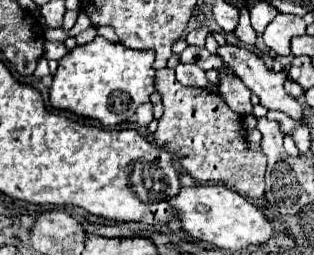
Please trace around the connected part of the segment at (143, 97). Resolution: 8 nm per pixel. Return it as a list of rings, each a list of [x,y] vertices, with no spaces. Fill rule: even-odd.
[[[97,36],[95,40],[87,42],[85,46],[73,48],[59,60],[59,68],[57,68],[57,72],[53,76],[53,84],[51,84],[49,102],[55,110],[69,110],[81,118],[97,120],[103,126],[121,124],[121,122],[125,122],[125,118],[129,118],[137,110],[137,106],[149,102],[149,96],[155,92],[153,60],[155,60],[155,54],[151,50],[139,52],[139,50],[123,48],[123,44],[113,44],[113,42],[105,40],[103,36]]]

